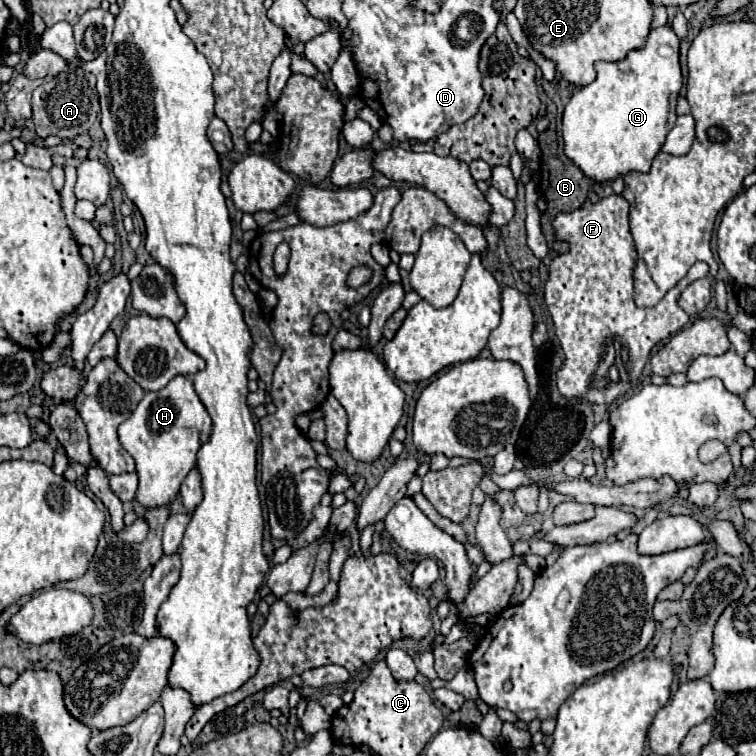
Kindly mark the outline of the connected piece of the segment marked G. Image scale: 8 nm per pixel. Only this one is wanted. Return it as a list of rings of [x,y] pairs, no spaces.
[[[664,25],[652,29],[648,33],[644,47],[636,51],[628,51],[628,55],[622,61],[596,63],[596,79],[572,95],[562,117],[564,153],[590,179],[604,183],[604,181],[612,181],[618,175],[626,175],[630,171],[646,173],[650,169],[668,131],[676,123],[676,99],[682,89],[682,71],[680,71],[678,57],[680,57],[680,39],[672,31],[672,27]]]

